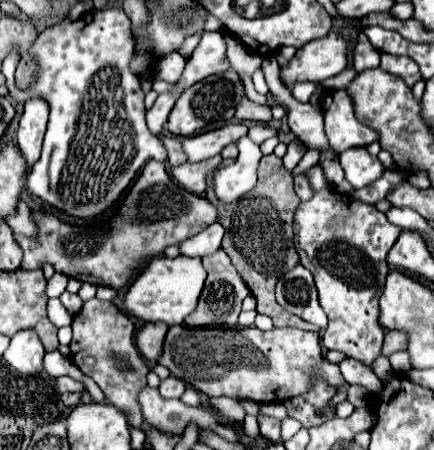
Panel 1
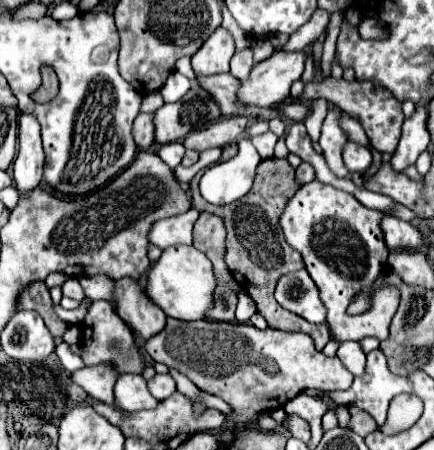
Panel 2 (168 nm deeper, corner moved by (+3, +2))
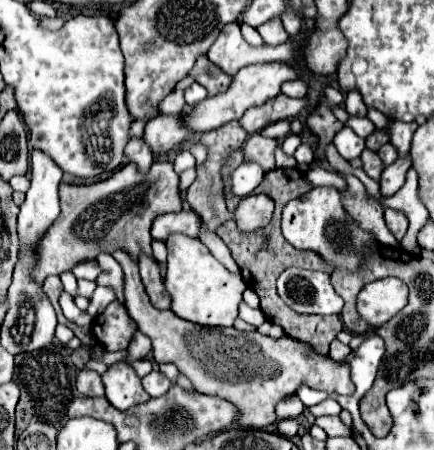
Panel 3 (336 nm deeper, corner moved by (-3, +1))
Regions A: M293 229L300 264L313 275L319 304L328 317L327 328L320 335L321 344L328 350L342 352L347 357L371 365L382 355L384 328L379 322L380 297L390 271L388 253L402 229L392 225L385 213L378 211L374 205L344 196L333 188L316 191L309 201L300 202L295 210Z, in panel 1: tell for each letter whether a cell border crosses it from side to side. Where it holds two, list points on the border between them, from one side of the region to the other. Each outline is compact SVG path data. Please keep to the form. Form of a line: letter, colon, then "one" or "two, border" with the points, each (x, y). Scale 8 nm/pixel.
A: one

